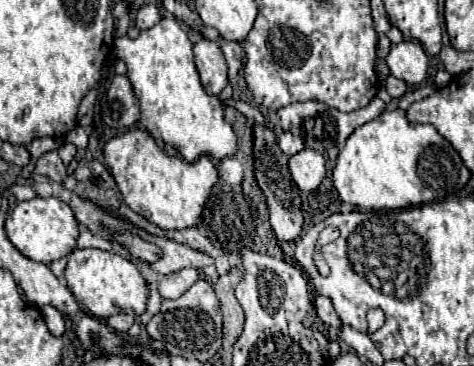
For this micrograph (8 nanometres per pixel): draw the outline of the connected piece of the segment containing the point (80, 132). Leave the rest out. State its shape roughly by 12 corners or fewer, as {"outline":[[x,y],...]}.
{"outline":[[77,125],[63,136],[66,143],[85,149],[89,141],[88,131]]}

